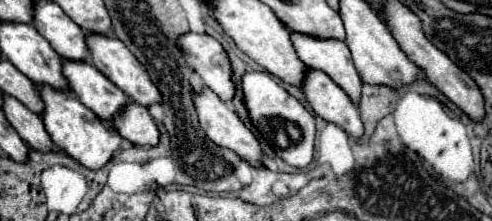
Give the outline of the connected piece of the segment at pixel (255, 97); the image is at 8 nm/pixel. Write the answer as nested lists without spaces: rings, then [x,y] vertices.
[[[247,71],[241,77],[241,89],[243,89],[243,103],[249,111],[251,123],[263,135],[263,139],[273,147],[277,157],[281,157],[285,163],[297,169],[305,169],[313,161],[313,151],[315,151],[313,115],[293,95],[289,95],[267,71]]]

